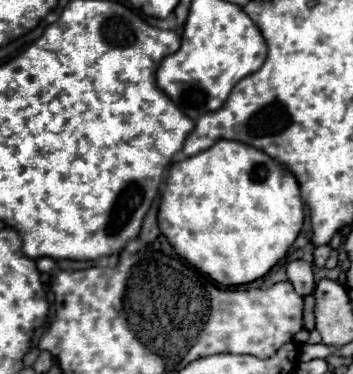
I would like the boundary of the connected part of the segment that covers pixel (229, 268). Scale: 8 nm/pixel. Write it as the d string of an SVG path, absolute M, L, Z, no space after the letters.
M218 140L208 150L174 162L158 204L158 226L174 252L226 288L268 274L294 244L302 222L304 204L292 172L238 140Z

